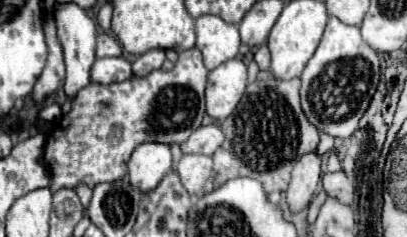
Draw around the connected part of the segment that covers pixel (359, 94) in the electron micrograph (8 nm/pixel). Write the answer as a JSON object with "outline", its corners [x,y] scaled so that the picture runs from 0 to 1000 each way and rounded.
{"outline":[[[808,72],[794,165],[740,316],[740,443],[759,511],[813,578],[857,578],[907,451],[931,350],[931,232],[882,139],[882,114]]]}

